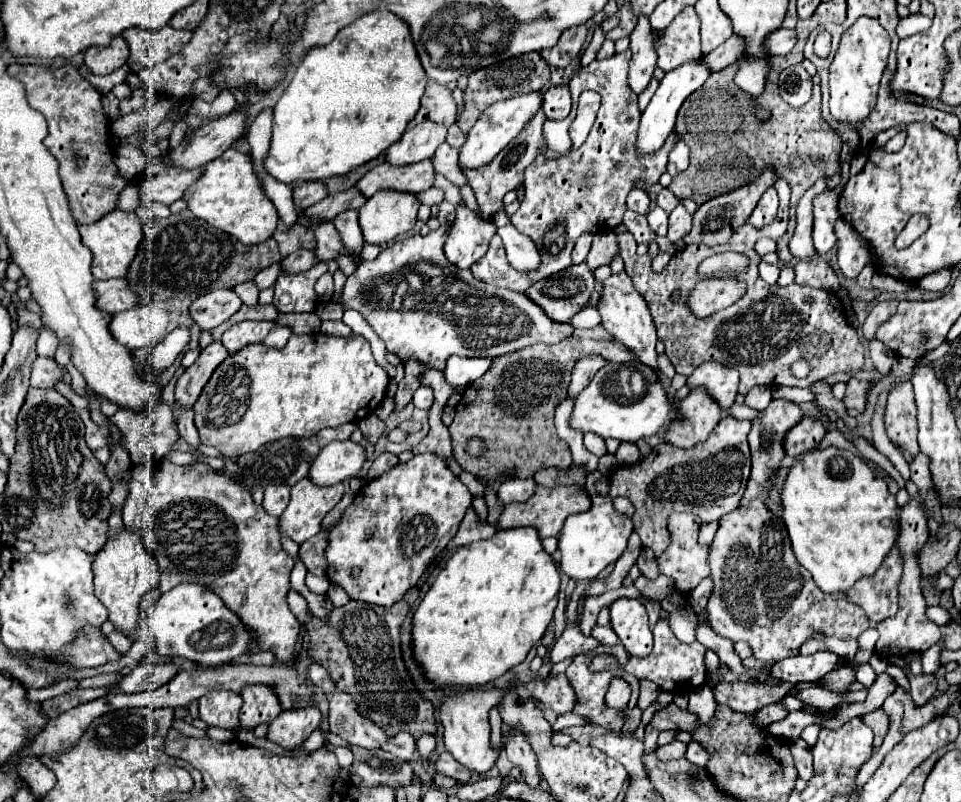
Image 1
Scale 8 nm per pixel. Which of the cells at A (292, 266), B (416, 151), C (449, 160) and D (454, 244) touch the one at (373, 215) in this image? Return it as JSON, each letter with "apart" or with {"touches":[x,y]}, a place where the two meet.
{"A":"apart","B":"apart","C":"apart","D":"apart"}

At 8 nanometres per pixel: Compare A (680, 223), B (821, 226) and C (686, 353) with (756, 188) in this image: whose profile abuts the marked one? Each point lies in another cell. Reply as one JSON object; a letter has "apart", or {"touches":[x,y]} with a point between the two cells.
{"A":{"touches":[689,230]},"B":"apart","C":{"touches":[716,244]}}

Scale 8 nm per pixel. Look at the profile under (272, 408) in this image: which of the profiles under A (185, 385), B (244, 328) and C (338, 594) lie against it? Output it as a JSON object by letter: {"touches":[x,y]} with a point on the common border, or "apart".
{"A":{"touches":[210,379]},"B":{"touches":[244,347]},"C":"apart"}

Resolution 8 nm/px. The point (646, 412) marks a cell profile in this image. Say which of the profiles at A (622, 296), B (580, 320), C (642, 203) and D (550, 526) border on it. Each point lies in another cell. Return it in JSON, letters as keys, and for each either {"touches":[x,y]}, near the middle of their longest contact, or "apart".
{"A":{"touches":[648,367]},"B":"apart","C":"apart","D":"apart"}

